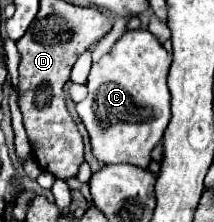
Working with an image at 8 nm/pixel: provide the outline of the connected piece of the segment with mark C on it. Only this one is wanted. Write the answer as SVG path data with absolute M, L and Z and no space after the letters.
M147 29L125 31L111 51L91 67L87 81L89 95L77 103L77 113L89 131L93 155L101 163L149 165L151 151L161 141L171 117L167 89L169 67L171 55Z

